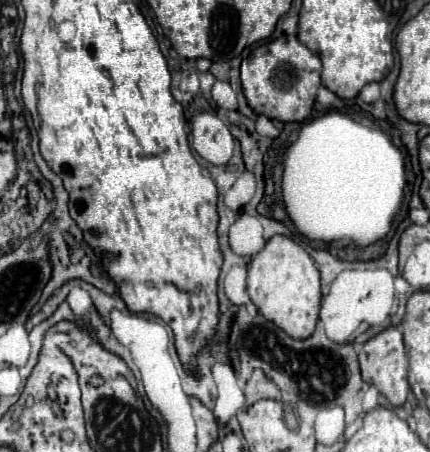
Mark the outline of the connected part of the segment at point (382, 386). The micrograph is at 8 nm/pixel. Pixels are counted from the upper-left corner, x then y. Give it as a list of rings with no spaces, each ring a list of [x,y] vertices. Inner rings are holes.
[[[388,327],[370,341],[362,345],[360,351],[360,371],[362,379],[368,385],[374,385],[394,407],[400,407],[406,403],[410,385],[408,385],[408,357],[402,343],[402,331],[398,327]]]

